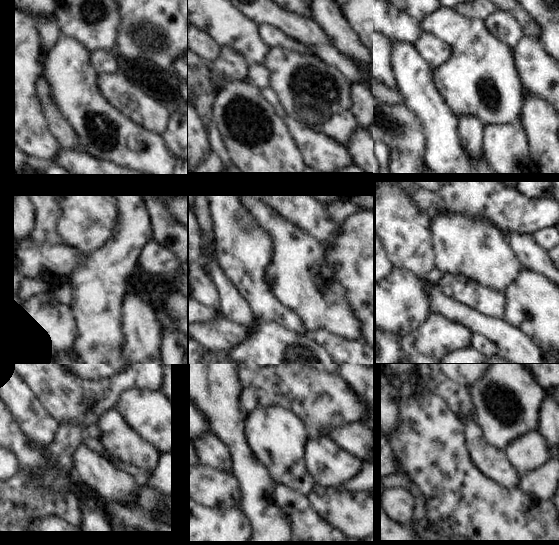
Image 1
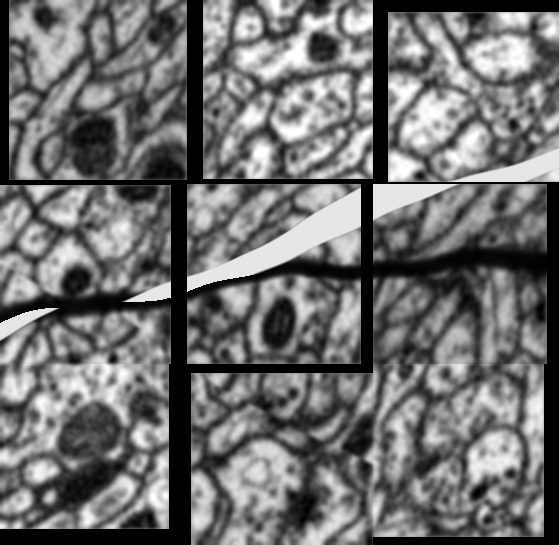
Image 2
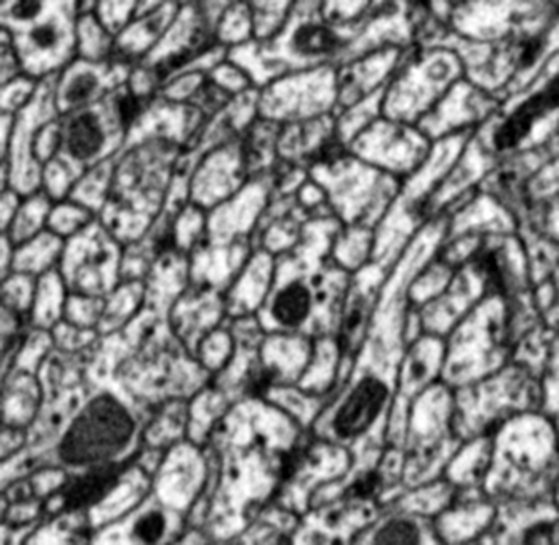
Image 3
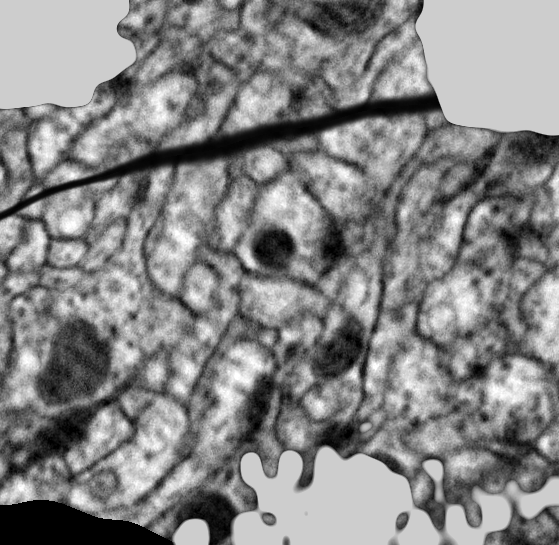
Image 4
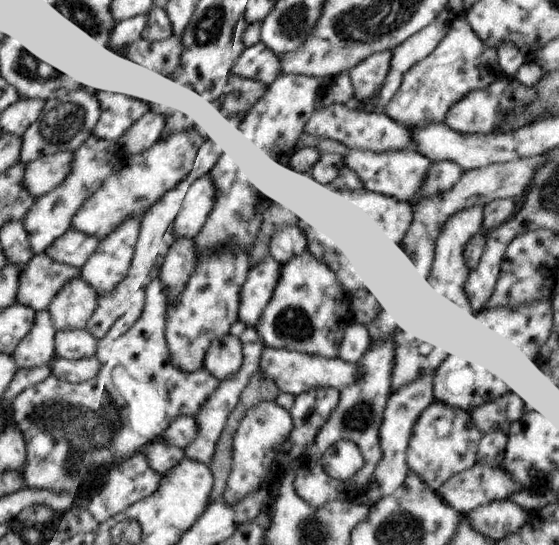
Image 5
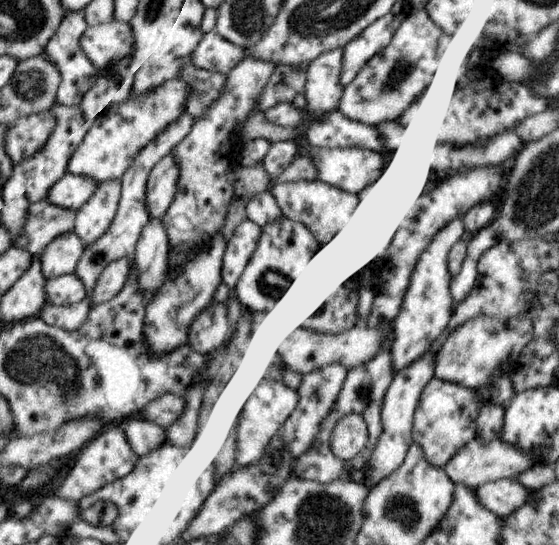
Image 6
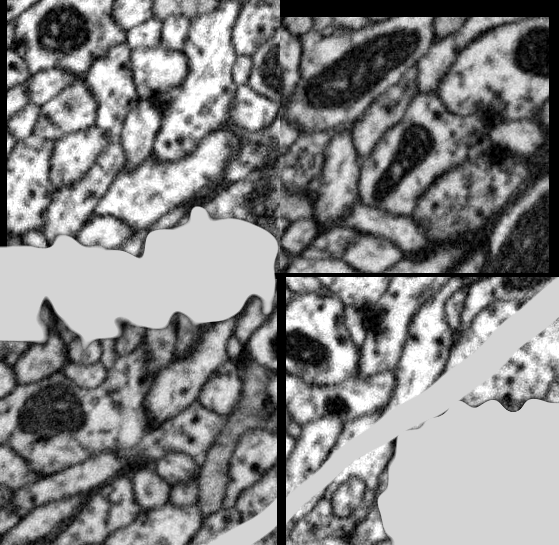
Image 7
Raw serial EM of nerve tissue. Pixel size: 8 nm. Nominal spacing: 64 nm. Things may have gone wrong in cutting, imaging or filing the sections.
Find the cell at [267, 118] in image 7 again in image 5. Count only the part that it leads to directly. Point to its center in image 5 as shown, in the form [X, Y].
[256, 63]

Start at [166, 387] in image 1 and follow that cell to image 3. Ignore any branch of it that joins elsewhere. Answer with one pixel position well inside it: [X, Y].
[359, 79]

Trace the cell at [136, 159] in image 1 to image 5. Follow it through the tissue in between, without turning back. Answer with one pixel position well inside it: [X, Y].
[184, 492]

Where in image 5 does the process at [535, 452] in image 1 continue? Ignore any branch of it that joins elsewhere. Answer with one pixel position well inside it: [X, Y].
[70, 345]

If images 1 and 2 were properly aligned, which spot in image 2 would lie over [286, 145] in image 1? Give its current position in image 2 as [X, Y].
[98, 202]

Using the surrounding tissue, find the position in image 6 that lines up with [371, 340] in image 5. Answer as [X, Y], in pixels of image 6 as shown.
[377, 309]

